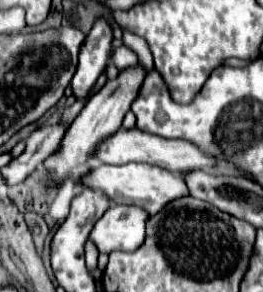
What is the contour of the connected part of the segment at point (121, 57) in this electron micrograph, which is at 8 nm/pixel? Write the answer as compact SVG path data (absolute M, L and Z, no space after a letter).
M118 47L114 49L114 55L112 55L112 63L118 67L118 71L124 71L128 67L134 67L138 65L138 59L136 59L136 53L130 51L128 47Z

